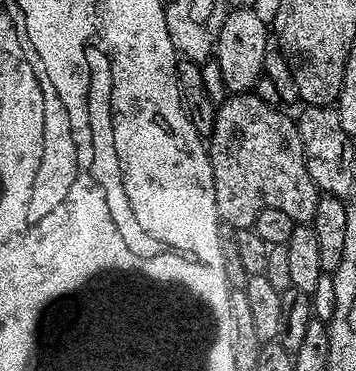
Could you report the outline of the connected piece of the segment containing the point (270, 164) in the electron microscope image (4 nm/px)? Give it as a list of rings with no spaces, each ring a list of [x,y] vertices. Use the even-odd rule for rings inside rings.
[[[230,94],[223,104],[217,105],[214,113],[214,129],[208,137],[208,151],[214,179],[216,210],[221,223],[231,224],[231,229],[253,228],[256,214],[269,208],[284,210],[284,214],[288,214],[288,218],[292,218],[295,224],[310,224],[316,214],[320,193],[308,174],[302,143],[298,137],[298,125],[281,111],[283,111],[281,107],[264,102],[253,94]],[[238,134],[252,140],[256,146],[236,148]]]

